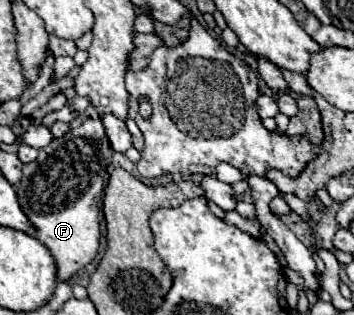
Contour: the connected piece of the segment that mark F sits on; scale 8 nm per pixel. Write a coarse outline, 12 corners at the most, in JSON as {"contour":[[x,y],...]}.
{"contour":[[89,118],[23,166],[21,210],[69,282],[101,244],[111,146]]}

